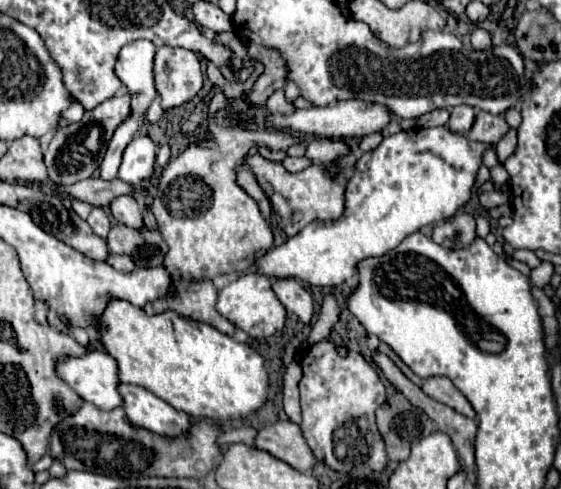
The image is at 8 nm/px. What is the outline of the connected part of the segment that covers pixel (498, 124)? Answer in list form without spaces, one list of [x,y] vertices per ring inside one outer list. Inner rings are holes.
[[[476,112],[476,120],[472,124],[472,130],[468,132],[470,140],[478,140],[478,142],[488,142],[488,144],[496,144],[506,132],[508,132],[508,124],[504,120],[504,116],[494,116],[488,112]]]

